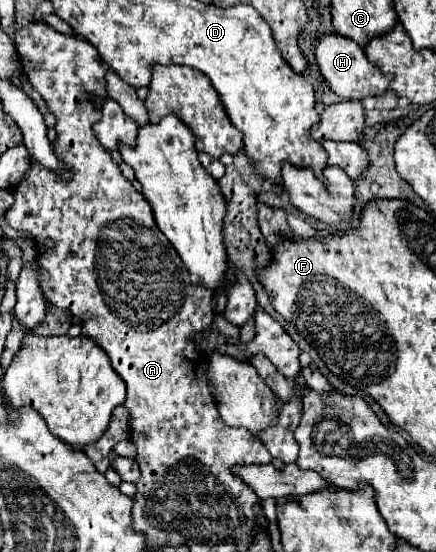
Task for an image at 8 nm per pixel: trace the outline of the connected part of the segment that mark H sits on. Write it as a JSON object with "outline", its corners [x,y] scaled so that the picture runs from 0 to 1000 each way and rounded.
{"outline":[[[748,62],[720,87],[725,112],[757,163],[789,181],[835,181],[844,174],[876,174],[894,156],[894,138],[876,134],[853,112],[844,112],[835,91],[780,62]]]}

